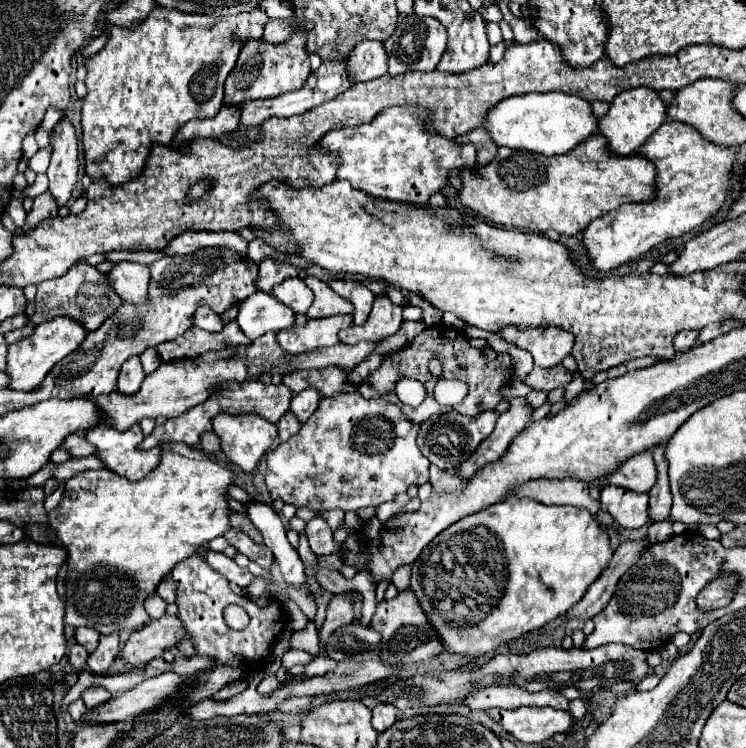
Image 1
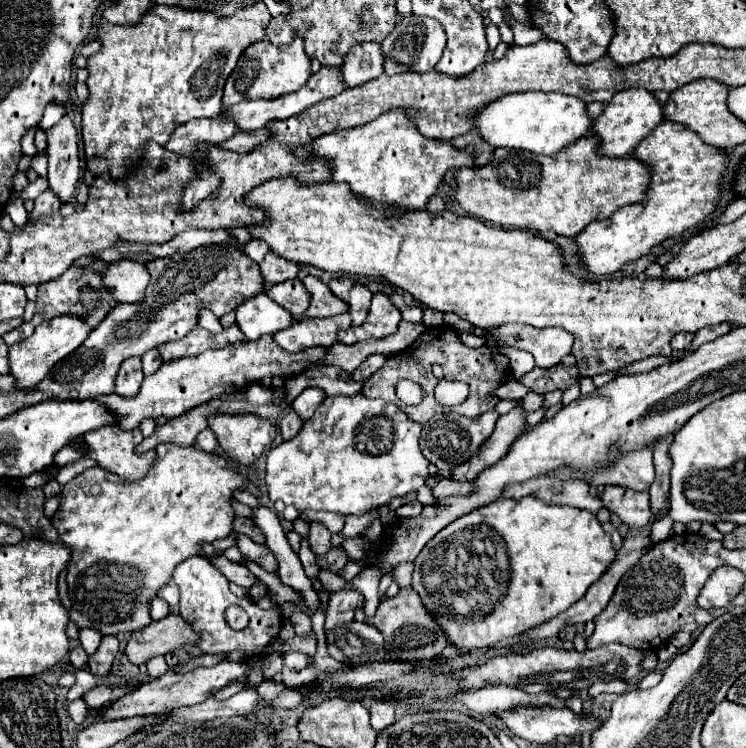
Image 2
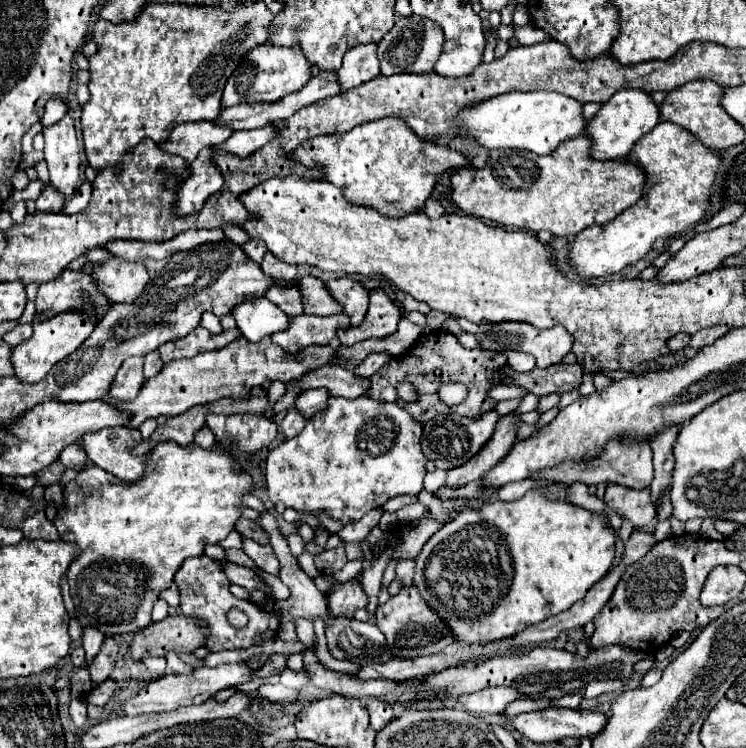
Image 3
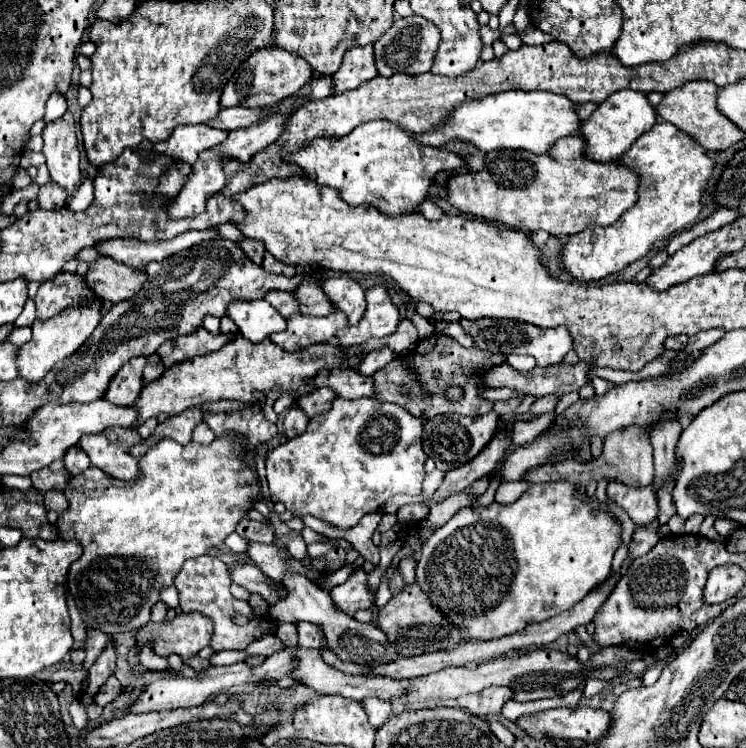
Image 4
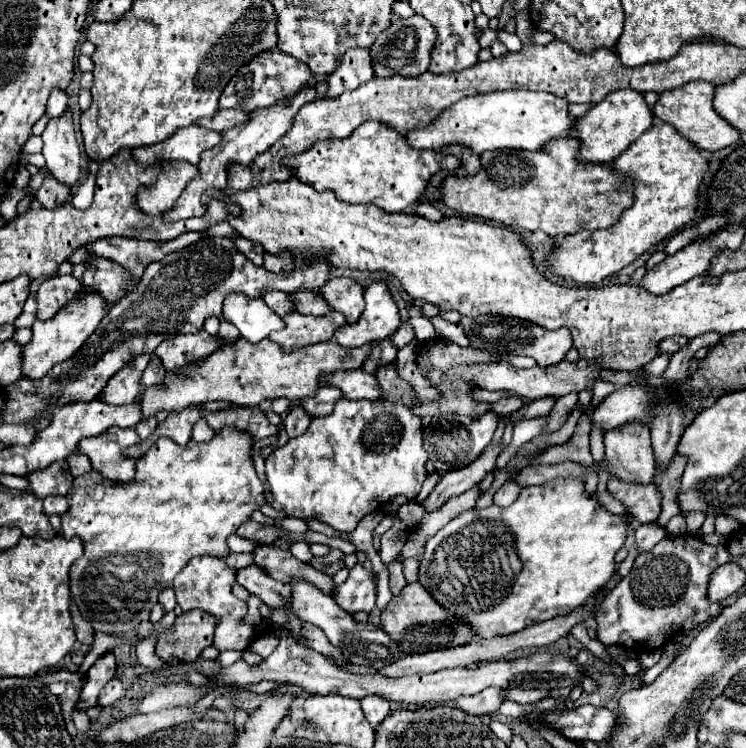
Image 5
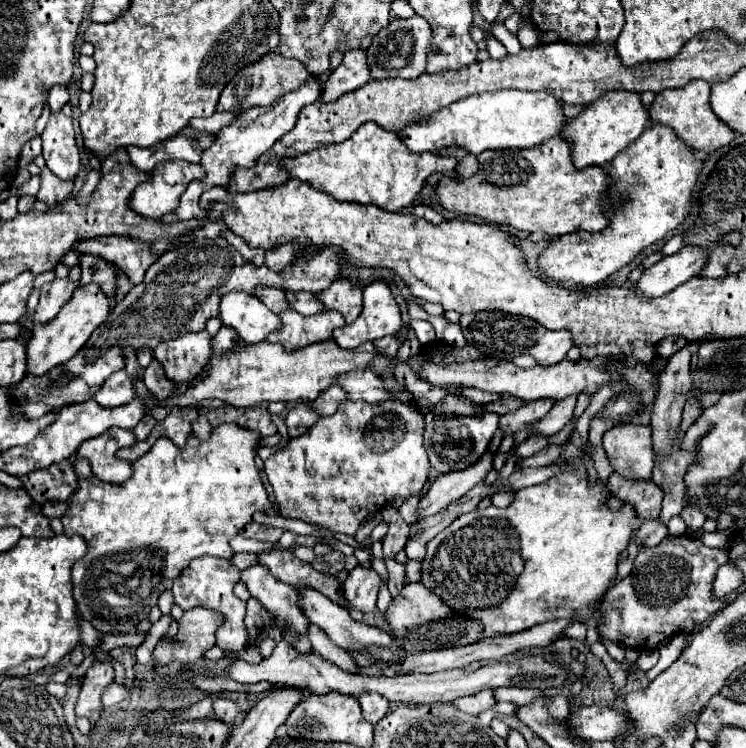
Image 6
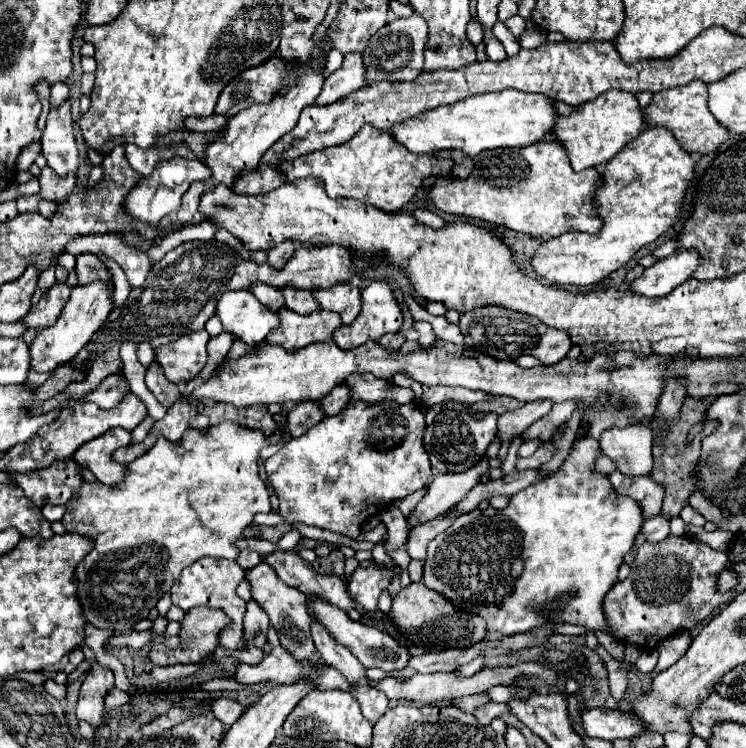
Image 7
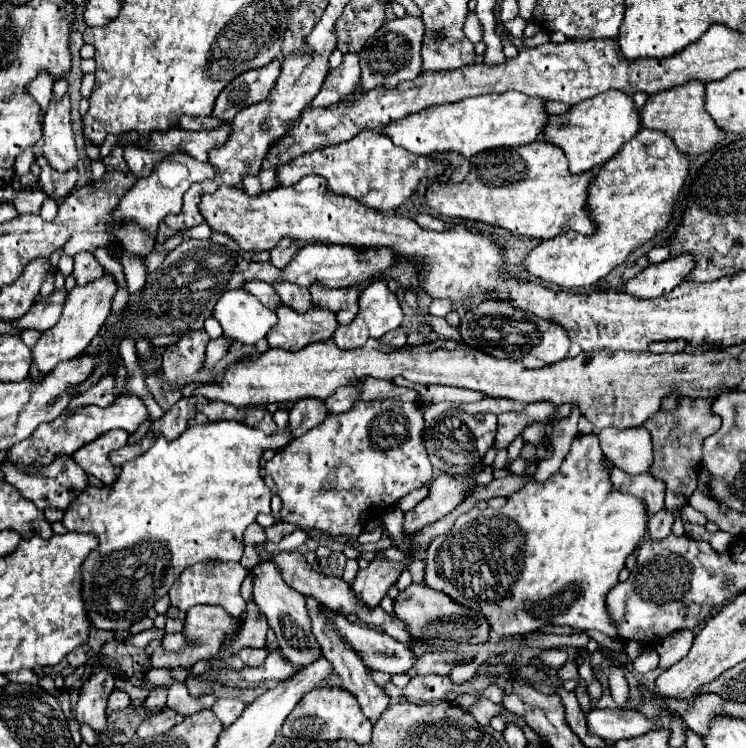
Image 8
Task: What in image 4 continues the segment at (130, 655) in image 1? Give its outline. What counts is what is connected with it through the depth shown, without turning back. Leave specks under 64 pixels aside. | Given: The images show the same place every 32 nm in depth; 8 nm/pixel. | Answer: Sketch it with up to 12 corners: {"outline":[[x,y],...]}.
{"outline":[[200,612],[170,624],[148,622],[136,646],[154,644],[162,658],[196,656],[212,640],[212,620]]}

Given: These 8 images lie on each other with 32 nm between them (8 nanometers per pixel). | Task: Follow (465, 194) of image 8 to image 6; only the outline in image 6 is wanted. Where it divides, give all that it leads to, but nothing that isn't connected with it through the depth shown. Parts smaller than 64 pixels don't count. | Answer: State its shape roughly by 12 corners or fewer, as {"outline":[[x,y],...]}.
{"outline":[[566,140],[486,150],[440,178],[450,212],[546,238],[600,232],[598,166]]}

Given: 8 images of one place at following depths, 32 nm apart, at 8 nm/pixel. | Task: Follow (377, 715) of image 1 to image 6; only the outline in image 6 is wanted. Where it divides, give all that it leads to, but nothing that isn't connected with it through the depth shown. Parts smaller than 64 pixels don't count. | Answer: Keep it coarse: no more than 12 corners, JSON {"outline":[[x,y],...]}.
{"outline":[[362,692],[358,702],[364,718],[378,724],[390,702],[378,692]]}

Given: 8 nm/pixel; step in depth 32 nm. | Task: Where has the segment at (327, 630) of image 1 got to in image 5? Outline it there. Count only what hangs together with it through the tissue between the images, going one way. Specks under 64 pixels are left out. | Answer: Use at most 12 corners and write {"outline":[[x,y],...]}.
{"outline":[[362,564],[334,590],[348,614],[370,612],[376,604],[376,574]]}

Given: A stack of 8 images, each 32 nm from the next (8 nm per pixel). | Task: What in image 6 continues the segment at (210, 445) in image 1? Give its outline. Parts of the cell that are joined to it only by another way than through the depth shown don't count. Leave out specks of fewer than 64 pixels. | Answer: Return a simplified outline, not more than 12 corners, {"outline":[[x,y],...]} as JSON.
{"outline":[[204,414],[192,422],[194,430],[200,438],[210,436],[212,426]]}

